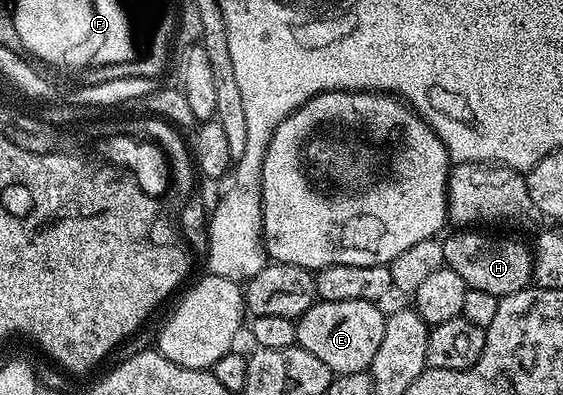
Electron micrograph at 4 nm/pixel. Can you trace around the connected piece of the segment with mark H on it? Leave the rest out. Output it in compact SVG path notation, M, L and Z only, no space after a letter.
M456 229L449 239L443 240L444 266L454 269L466 285L494 293L497 297L518 293L532 283L532 256L529 248L512 239L495 239L480 229Z

